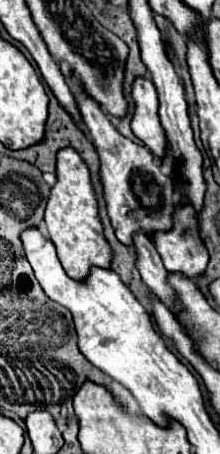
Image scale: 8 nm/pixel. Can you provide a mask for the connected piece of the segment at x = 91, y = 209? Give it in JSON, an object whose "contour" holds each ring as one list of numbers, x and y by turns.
{"contour":[[59,150,57,154,57,184,51,188,51,196,47,200,45,224,69,278,81,282,89,276,89,270,93,266,107,270,111,268,113,250,103,234,103,224,99,218,99,206,95,190,91,186,89,168,79,158,79,154,75,154,75,150]]}

